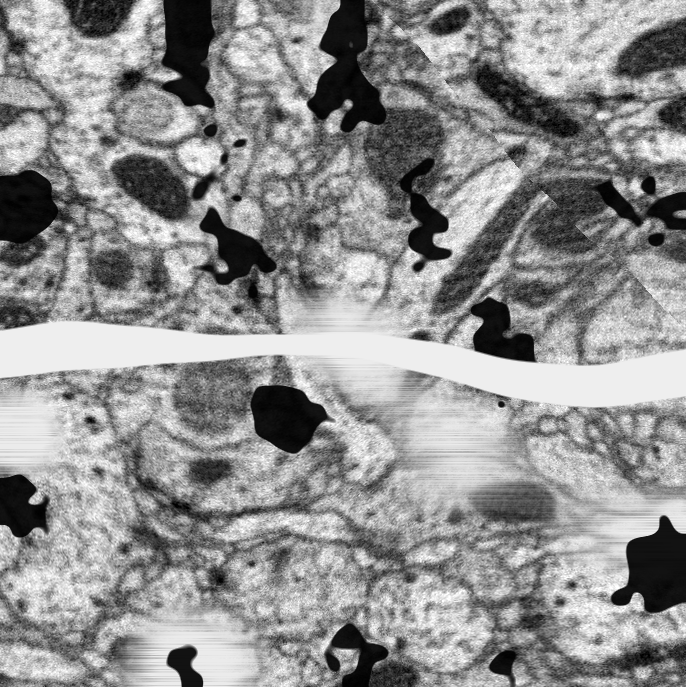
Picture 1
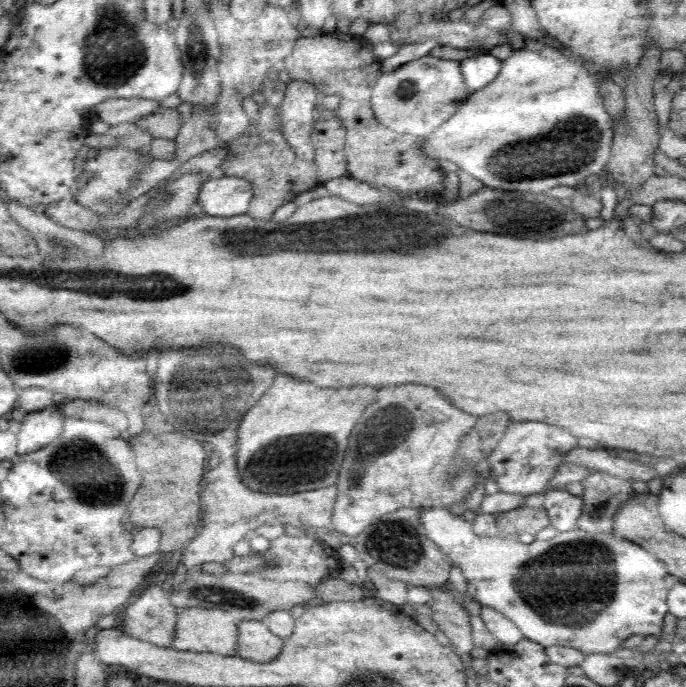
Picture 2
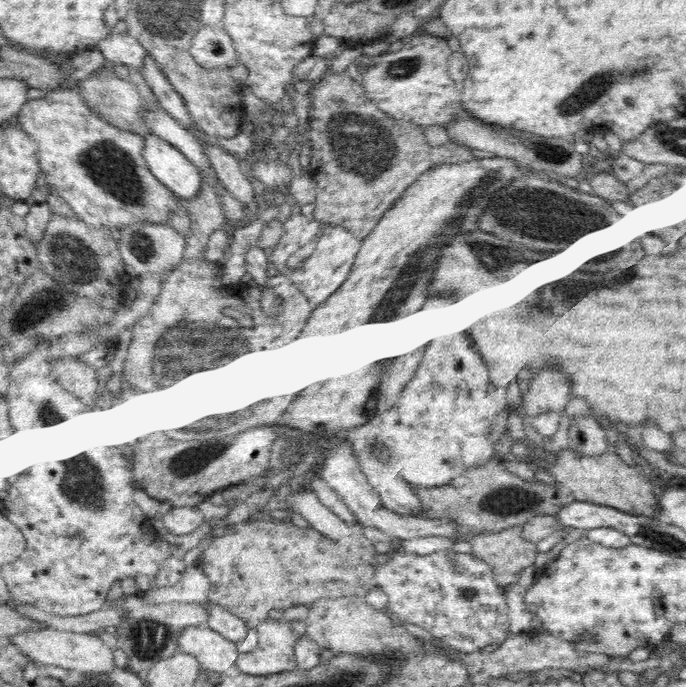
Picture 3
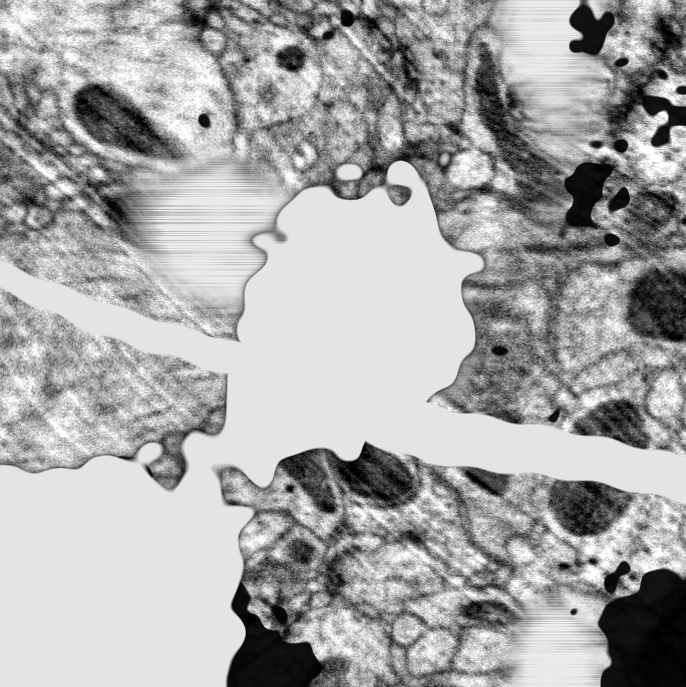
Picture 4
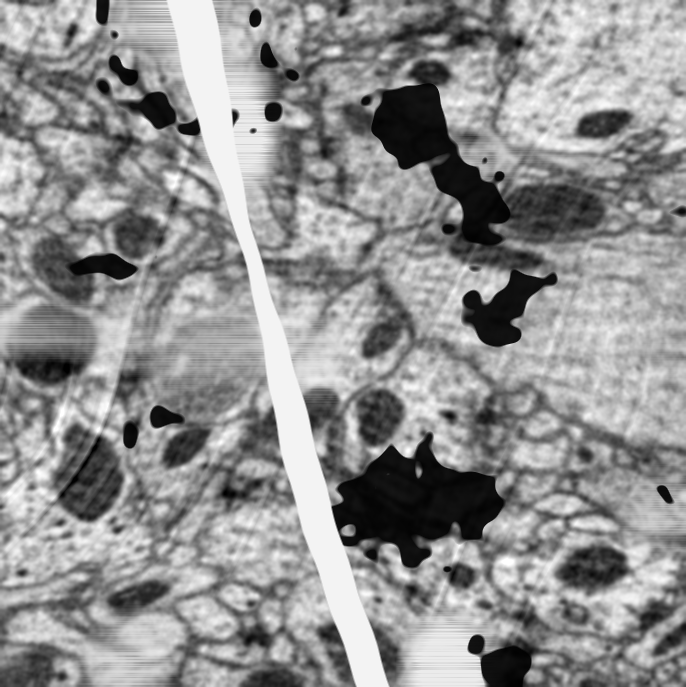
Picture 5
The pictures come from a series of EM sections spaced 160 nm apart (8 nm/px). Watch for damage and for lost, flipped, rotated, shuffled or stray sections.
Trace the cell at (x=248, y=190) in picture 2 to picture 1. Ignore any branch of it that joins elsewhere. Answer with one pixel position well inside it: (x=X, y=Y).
(x=204, y=156)

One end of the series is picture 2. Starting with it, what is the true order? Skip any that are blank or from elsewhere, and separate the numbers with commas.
2, 4, 5, 3, 1

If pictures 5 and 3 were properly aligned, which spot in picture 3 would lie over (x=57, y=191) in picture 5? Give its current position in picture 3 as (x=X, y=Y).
(x=61, y=169)

